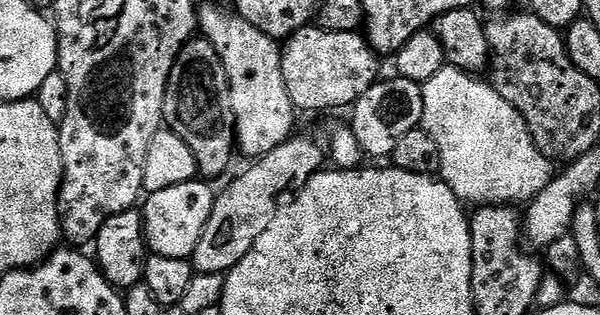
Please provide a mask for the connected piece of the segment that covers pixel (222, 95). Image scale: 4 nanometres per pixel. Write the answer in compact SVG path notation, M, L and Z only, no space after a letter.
M190 39L173 60L163 101L163 113L164 126L179 133L191 145L198 172L209 181L219 178L228 169L233 151L235 155L237 122L231 105L231 85L227 69L209 39Z

